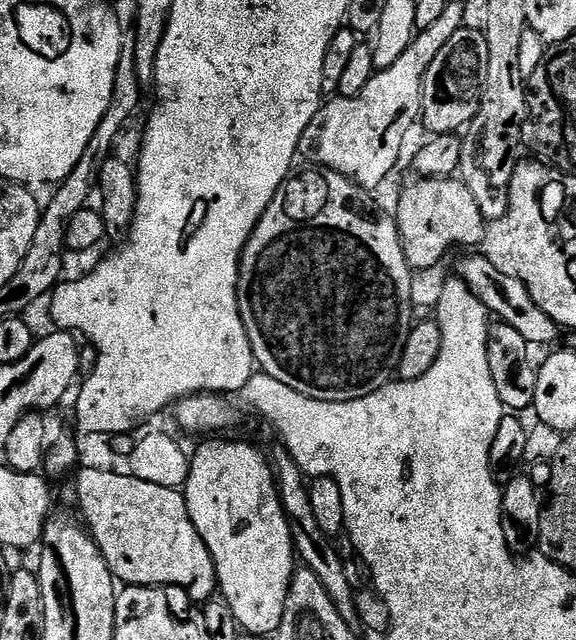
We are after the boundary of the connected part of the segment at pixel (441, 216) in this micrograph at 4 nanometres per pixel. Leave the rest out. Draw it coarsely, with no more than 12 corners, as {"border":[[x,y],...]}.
{"border":[[423,177],[393,218],[408,265],[475,247],[485,220],[451,177]]}

